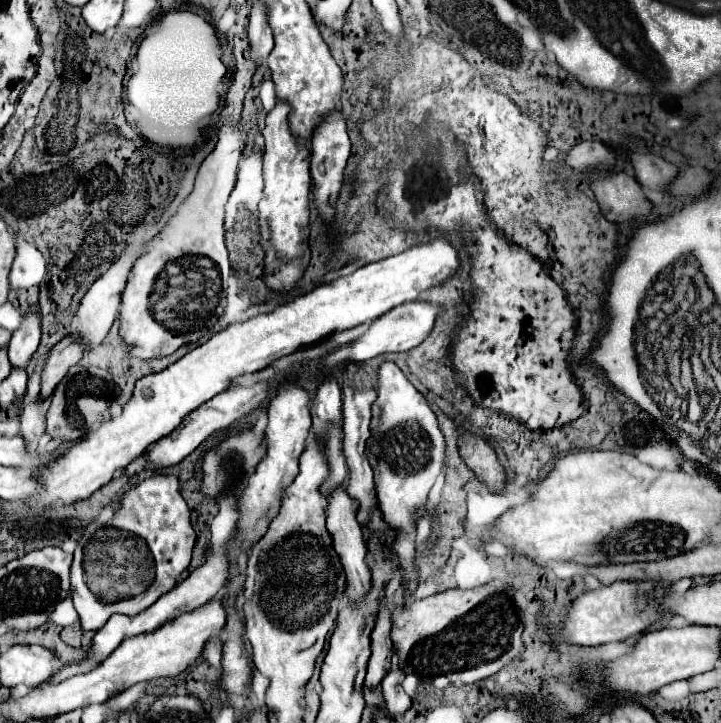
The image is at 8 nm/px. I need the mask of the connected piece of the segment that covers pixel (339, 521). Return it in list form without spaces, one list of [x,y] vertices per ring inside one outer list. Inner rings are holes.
[[[344,486],[340,490],[334,490],[334,494],[328,498],[328,520],[326,520],[326,524],[328,524],[328,532],[332,534],[332,540],[334,540],[334,550],[338,552],[340,562],[342,562],[344,572],[346,572],[348,600],[360,602],[368,594],[368,590],[372,588],[372,576],[370,576],[370,566],[366,562],[366,554],[368,554],[366,540],[362,534],[362,526],[356,520],[356,502],[352,502],[352,498],[348,498]]]

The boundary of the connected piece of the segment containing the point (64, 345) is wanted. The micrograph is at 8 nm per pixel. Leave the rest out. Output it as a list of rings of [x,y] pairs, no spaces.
[[[66,336],[62,338],[54,350],[50,352],[48,360],[46,360],[46,368],[44,368],[44,376],[42,376],[42,396],[50,396],[56,388],[56,384],[68,374],[70,366],[78,364],[84,356],[88,348],[84,346],[84,342],[80,342],[78,336]]]

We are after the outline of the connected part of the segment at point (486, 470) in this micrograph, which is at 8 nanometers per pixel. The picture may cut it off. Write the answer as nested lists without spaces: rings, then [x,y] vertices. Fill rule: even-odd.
[[[462,434],[460,454],[466,460],[466,464],[476,472],[476,476],[488,484],[488,488],[492,492],[502,490],[506,476],[504,476],[504,470],[498,464],[498,458],[488,442],[484,442],[478,436],[468,438],[468,434]]]

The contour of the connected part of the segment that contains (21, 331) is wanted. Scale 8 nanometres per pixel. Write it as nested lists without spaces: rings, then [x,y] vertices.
[[[26,314],[22,326],[12,334],[12,342],[8,344],[8,358],[14,368],[26,368],[28,360],[36,352],[40,344],[40,314]]]

